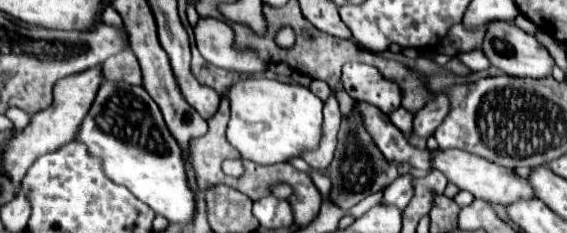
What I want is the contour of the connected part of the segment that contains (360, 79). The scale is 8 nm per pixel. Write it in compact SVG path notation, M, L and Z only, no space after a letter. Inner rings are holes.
M347 63L343 67L343 87L353 99L367 101L387 115L401 107L401 87L395 81L385 79L379 69L371 65Z

